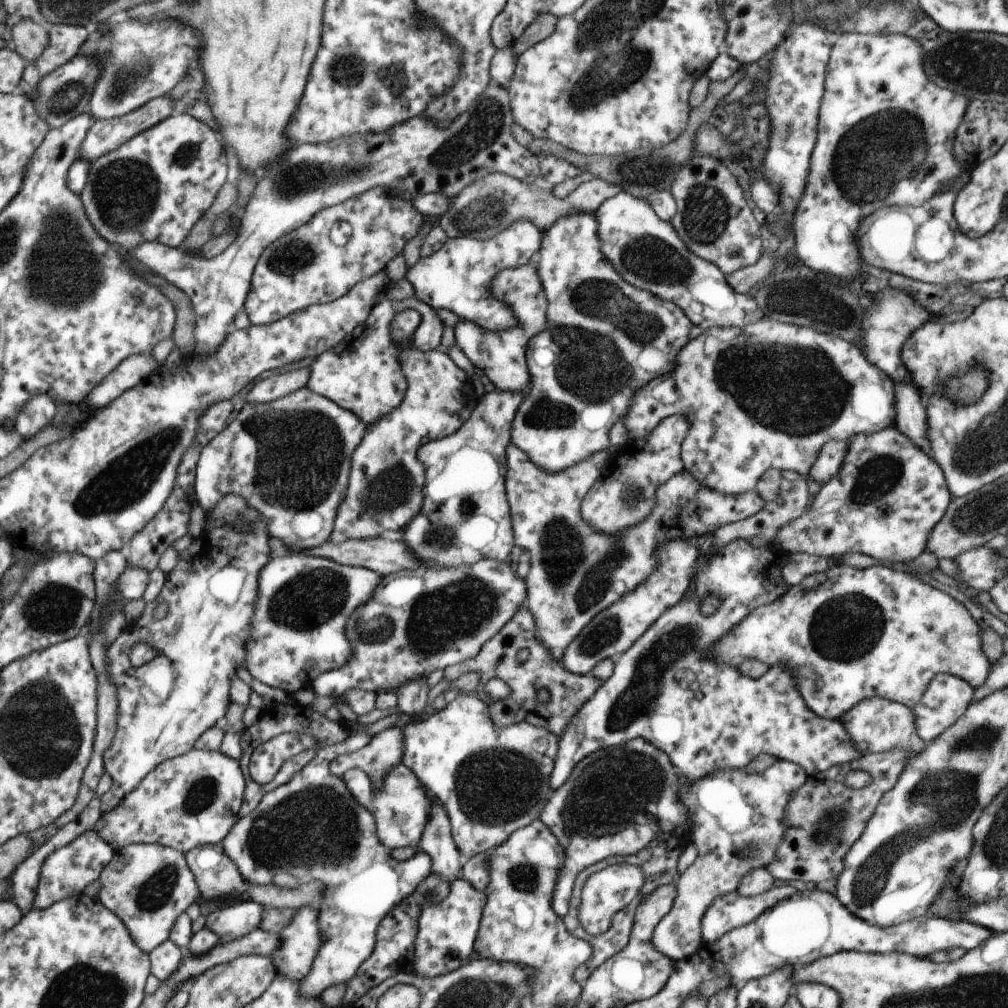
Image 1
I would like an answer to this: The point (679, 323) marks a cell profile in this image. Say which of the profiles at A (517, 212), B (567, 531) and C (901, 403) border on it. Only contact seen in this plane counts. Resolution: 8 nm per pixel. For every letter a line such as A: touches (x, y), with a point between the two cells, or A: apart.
A: touches (567, 216)
B: touches (557, 470)
C: apart

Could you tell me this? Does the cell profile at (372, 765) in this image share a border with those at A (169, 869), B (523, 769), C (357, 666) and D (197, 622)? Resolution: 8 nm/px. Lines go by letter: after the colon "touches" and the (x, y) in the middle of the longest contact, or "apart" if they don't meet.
A: apart
B: touches (402, 745)
C: apart
D: apart

